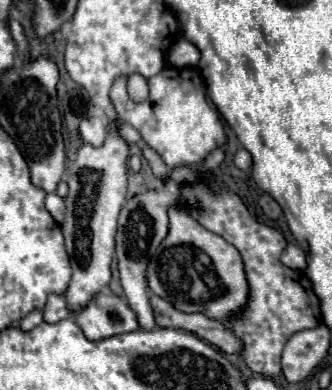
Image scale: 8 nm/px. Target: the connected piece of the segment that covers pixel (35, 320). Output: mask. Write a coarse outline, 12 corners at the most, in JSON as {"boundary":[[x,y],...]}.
{"boundary":[[34,310],[20,322],[20,330],[30,332],[42,322],[42,312]]}

